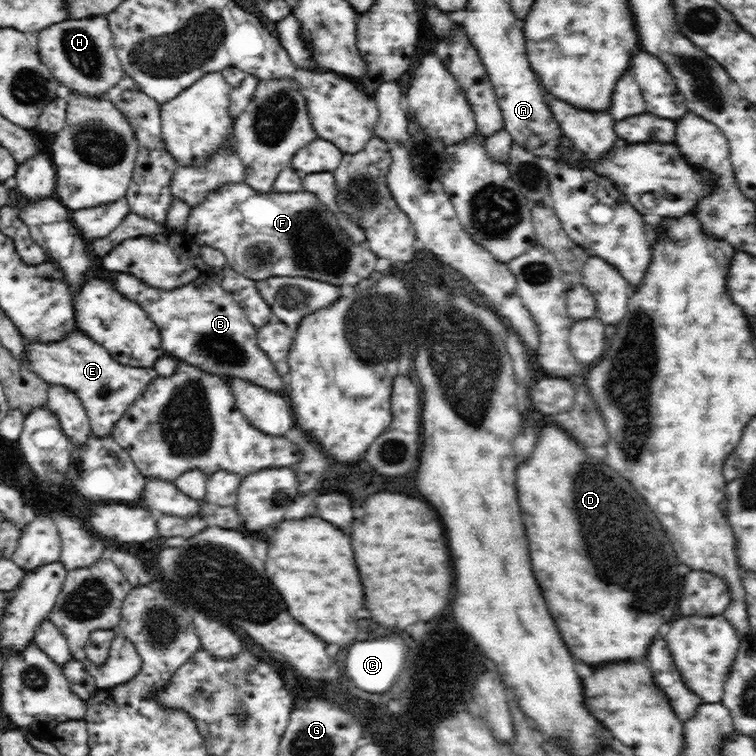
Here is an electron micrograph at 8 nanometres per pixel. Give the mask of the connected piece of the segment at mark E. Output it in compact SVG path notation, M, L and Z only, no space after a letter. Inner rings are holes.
M80 330L70 332L64 340L48 344L32 344L28 341L24 348L30 370L44 382L63 386L80 399L91 424L91 434L96 438L111 436L110 432L128 407L144 394L148 384L159 377L152 368L134 368L120 364L106 348L96 344Z

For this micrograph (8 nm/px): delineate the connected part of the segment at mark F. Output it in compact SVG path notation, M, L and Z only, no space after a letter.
M244 182L219 184L217 189L208 191L200 202L190 207L183 234L199 247L209 246L219 250L227 258L232 270L254 282L280 276L305 277L336 286L356 286L374 272L378 260L366 245L348 244L334 214L328 212L311 192L304 190L260 193Z

